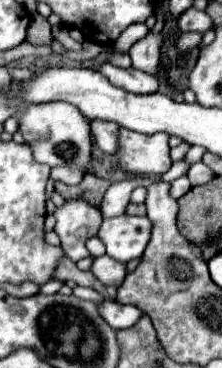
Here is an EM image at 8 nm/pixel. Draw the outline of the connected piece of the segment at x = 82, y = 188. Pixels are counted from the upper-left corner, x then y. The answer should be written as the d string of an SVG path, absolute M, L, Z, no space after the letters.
M84 174L82 182L76 186L66 186L66 184L56 184L56 192L64 198L64 200L86 200L92 206L100 206L104 192L110 188L110 180L102 180L94 174Z

